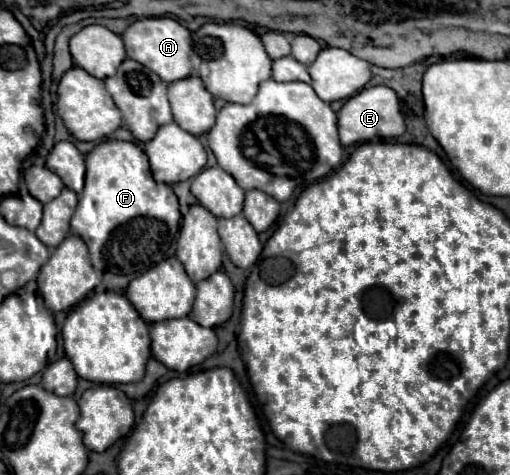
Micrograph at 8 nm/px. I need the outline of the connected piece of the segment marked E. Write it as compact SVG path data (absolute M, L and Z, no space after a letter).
M385 85L367 87L359 91L357 95L349 97L345 105L339 109L337 117L339 117L339 139L341 139L341 145L345 147L353 143L391 139L391 137L399 137L405 133L405 121L399 109L399 99L395 91Z

